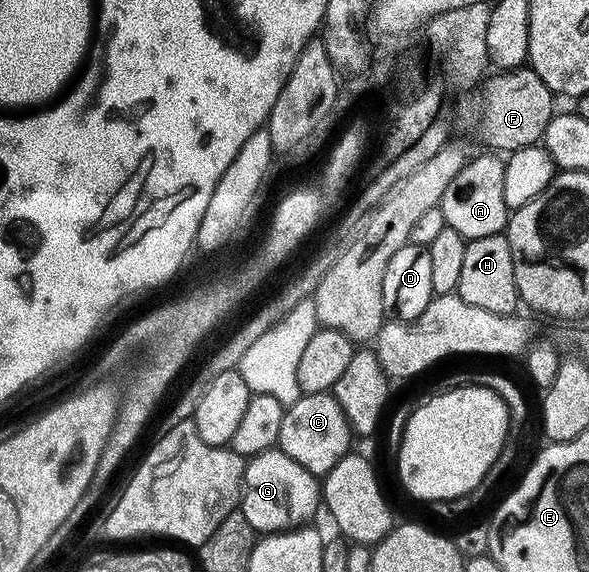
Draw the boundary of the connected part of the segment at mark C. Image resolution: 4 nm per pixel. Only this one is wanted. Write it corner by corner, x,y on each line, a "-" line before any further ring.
318,392
317,394
300,395
297,402
286,405
277,447
285,454
289,454
289,458
293,458
293,462
301,462
301,466
305,466
305,470
322,478
327,475
329,470
333,470
333,466
337,466
337,462
341,462
343,456
352,451
351,440
353,441
351,423
345,418
337,398
331,392

